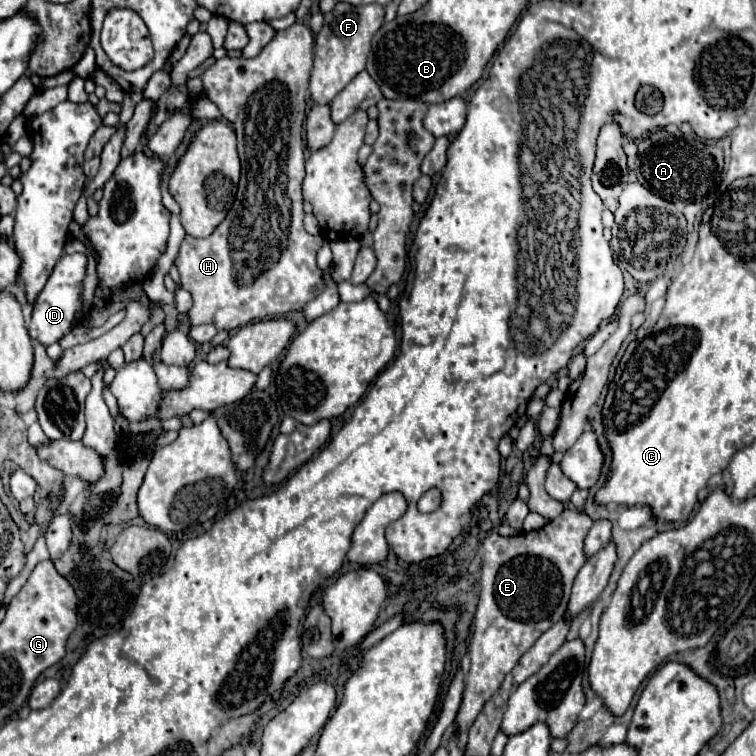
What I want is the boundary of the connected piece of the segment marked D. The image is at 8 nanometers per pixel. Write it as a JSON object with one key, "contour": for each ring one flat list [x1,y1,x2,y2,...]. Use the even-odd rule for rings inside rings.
{"contour":[[73,253,73,255,63,255,51,277,47,279,45,287,41,289,41,293,37,295,35,303,33,303,33,311,31,311,31,323,29,323,29,335,31,339,43,343,43,345,51,345,61,341,67,333,71,333,71,329,77,323,77,313,83,309,83,279,87,273,87,255,85,253]]}

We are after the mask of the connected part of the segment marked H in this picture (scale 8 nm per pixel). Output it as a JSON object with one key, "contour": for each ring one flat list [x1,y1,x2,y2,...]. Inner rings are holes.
{"contour":[[293,23,289,29,285,31,277,31,275,39,253,59,245,59,245,57,237,57,237,59,231,59,231,57,223,57,223,59,217,59,215,65,211,65,203,75,203,93,219,107,221,115,225,119,229,119,229,123,233,125,235,129,235,135,237,135,237,151,239,151,239,159,241,159,241,181,239,181,239,189,237,189,237,195,235,195,235,203,231,207,231,211,227,213,227,217,223,219,223,223,205,239,195,239,195,237,185,237,183,243,181,243,181,249,177,253,177,259,175,259,175,265,177,265,180,273,180,285,182,288,187,289,191,295,193,295,193,307,189,309,189,325,203,325,203,323,211,323,215,325,217,329,235,329,235,327,241,327,241,325,247,325,251,321,259,321,259,319,265,319,265,317,281,317,289,311,299,311,303,309,309,301,313,301,315,297,319,297,325,289,325,273,323,269,317,267,317,261,315,261,315,255,317,255,317,249,321,247,321,239,315,239,313,235,309,235,303,227,303,193,301,193,301,181,305,179,305,147,303,147,303,141,301,141,301,131,303,131,303,119,305,119,305,99,307,99,307,89,309,89,309,73,311,73,311,65,313,65,313,33,309,27,305,27,303,23],[285,195,291,199,291,207,285,207],[231,247,237,247,237,253,239,253,239,275,237,275,237,269,233,267,233,259,231,259]]}

